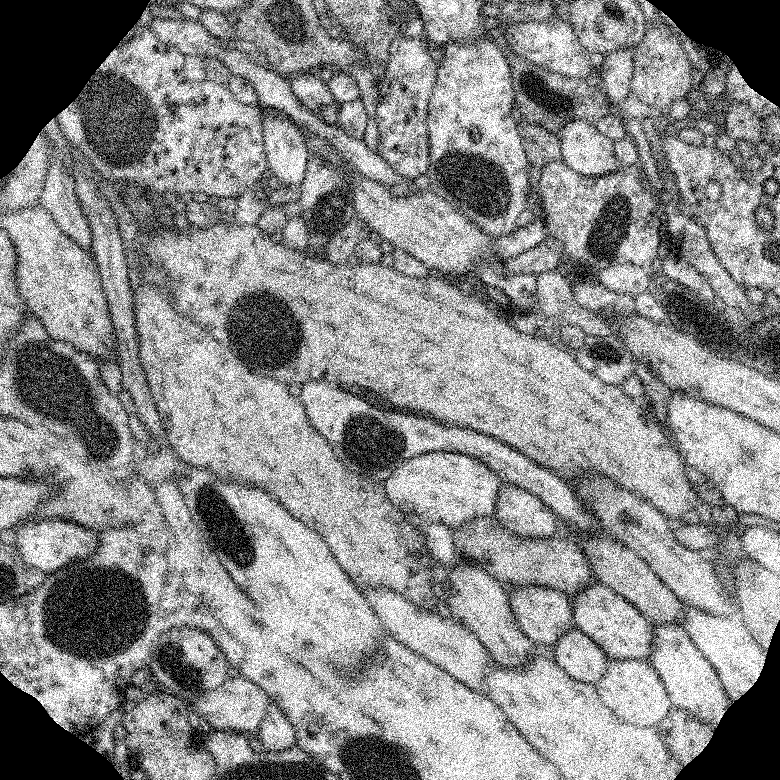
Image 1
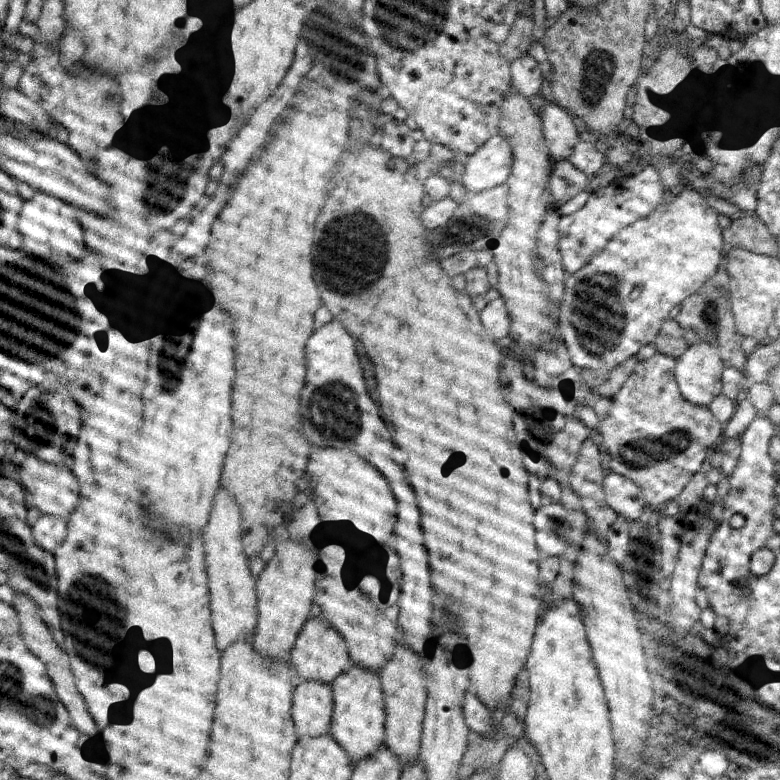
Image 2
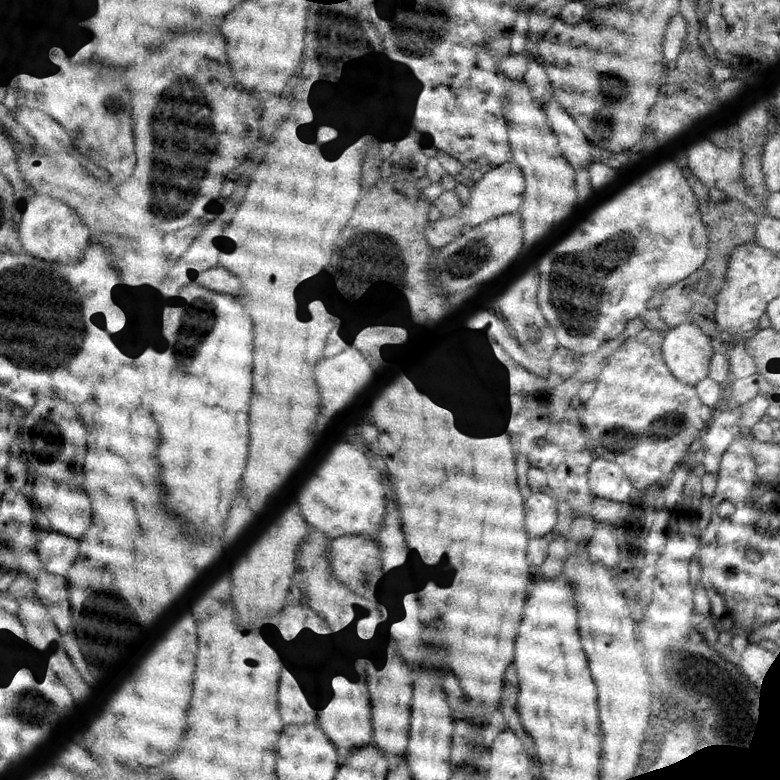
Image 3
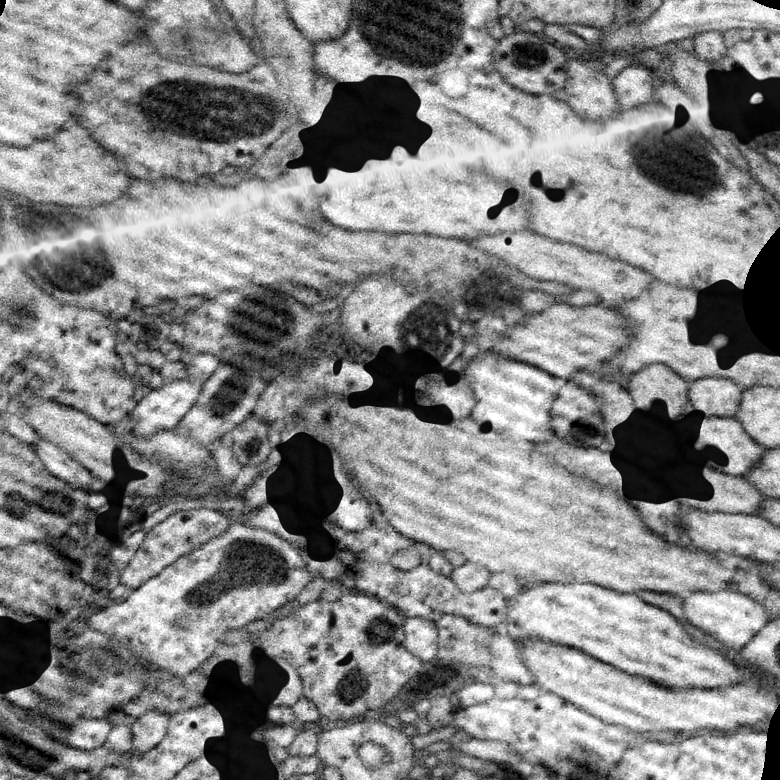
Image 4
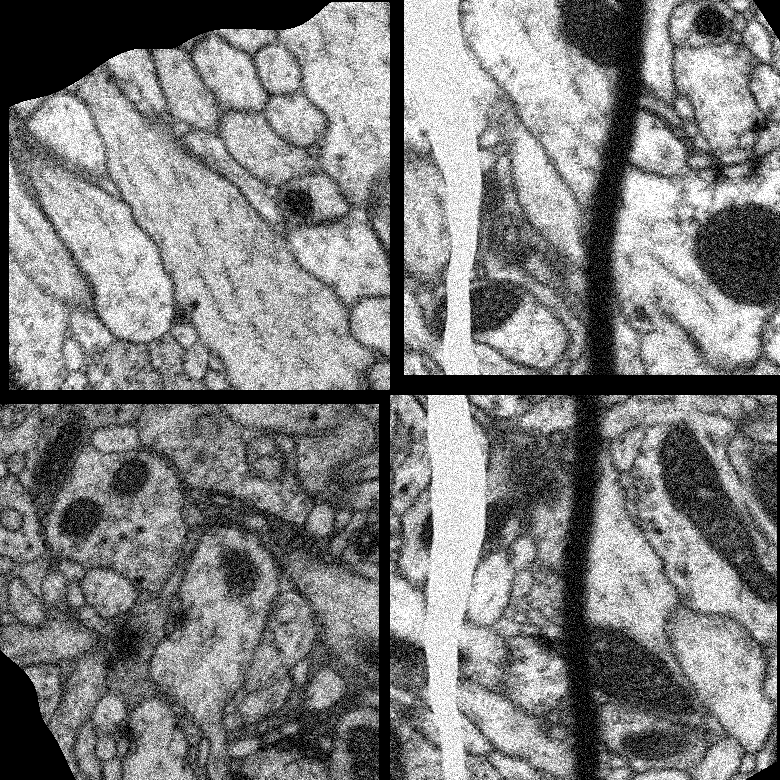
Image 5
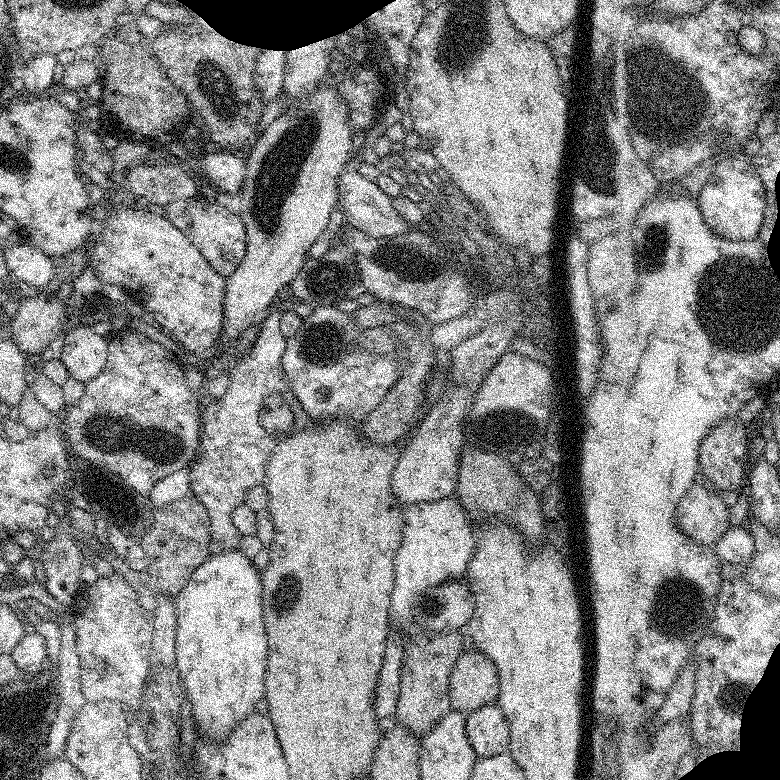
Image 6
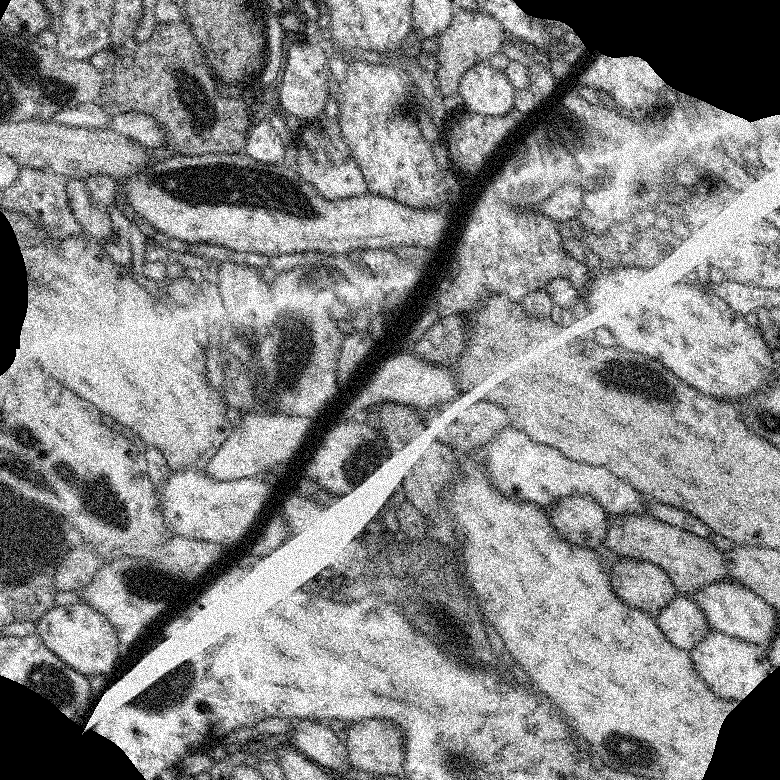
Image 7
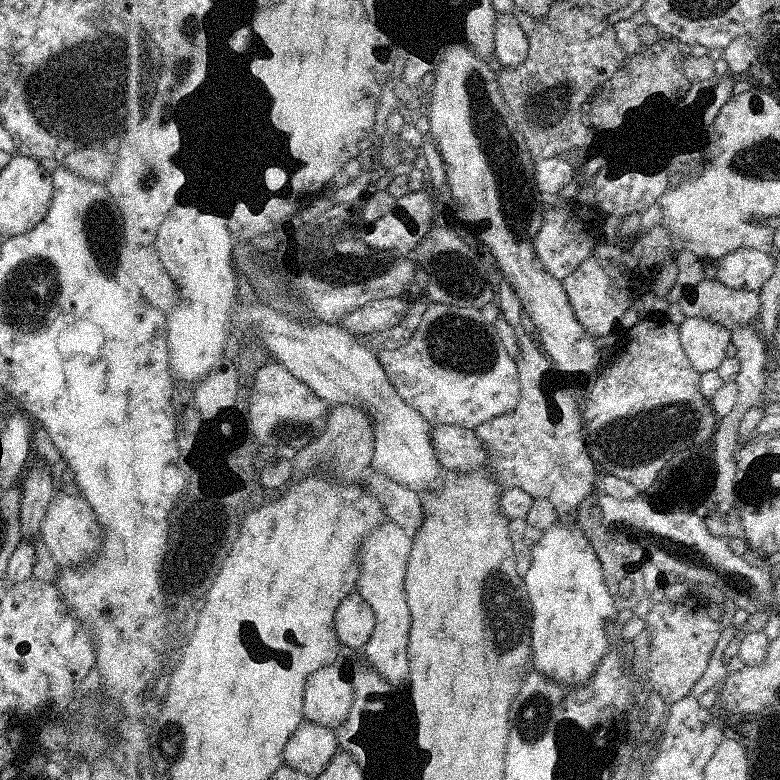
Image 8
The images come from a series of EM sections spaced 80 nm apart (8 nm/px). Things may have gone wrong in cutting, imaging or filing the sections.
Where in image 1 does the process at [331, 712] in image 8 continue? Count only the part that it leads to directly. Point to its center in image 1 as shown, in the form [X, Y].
[545, 613]

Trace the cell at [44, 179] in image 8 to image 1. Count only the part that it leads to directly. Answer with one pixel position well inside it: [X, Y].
[49, 545]

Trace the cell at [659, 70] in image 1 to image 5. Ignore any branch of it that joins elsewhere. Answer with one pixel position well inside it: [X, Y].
[18, 646]

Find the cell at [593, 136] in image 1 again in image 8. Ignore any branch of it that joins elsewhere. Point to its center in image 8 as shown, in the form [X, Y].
[706, 342]

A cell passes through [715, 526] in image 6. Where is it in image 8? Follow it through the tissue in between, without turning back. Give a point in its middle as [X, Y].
[68, 527]

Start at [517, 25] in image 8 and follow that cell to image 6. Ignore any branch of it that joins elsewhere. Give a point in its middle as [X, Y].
[268, 69]

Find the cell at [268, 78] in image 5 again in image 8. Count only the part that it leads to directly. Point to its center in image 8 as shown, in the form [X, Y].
[313, 748]

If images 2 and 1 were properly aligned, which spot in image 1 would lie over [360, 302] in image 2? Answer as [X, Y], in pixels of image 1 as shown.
[304, 355]

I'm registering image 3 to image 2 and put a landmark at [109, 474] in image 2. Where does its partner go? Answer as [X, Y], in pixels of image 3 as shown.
[123, 489]

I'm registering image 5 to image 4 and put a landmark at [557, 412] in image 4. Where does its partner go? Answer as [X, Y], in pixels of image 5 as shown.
[327, 230]

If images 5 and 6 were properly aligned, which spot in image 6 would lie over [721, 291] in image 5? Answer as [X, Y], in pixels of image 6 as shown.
[693, 289]

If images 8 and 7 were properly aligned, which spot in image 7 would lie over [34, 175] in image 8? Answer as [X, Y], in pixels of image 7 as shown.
[63, 619]

